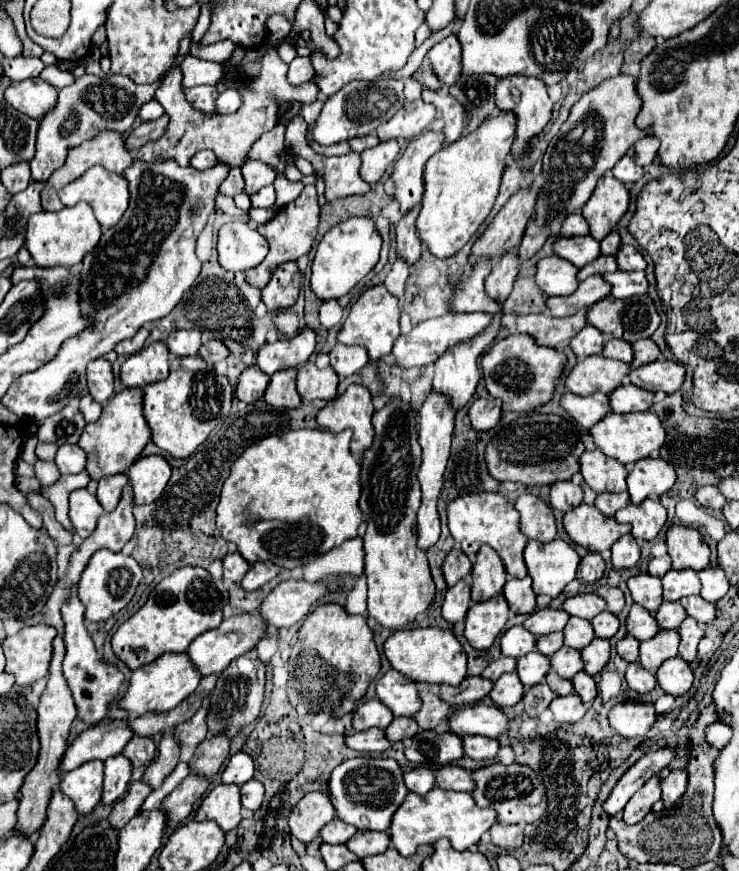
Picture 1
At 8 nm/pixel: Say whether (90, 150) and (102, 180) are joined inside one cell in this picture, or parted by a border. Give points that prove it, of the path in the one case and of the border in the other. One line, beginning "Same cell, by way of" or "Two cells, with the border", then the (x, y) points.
Two cells, with the border (63, 189), (65, 185), (78, 179), (95, 165), (102, 165), (111, 173), (123, 174)

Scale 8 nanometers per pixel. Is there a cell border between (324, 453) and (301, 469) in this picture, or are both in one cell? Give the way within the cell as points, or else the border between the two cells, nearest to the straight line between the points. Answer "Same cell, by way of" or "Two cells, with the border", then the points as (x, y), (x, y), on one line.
Same cell, by way of (315, 463)

